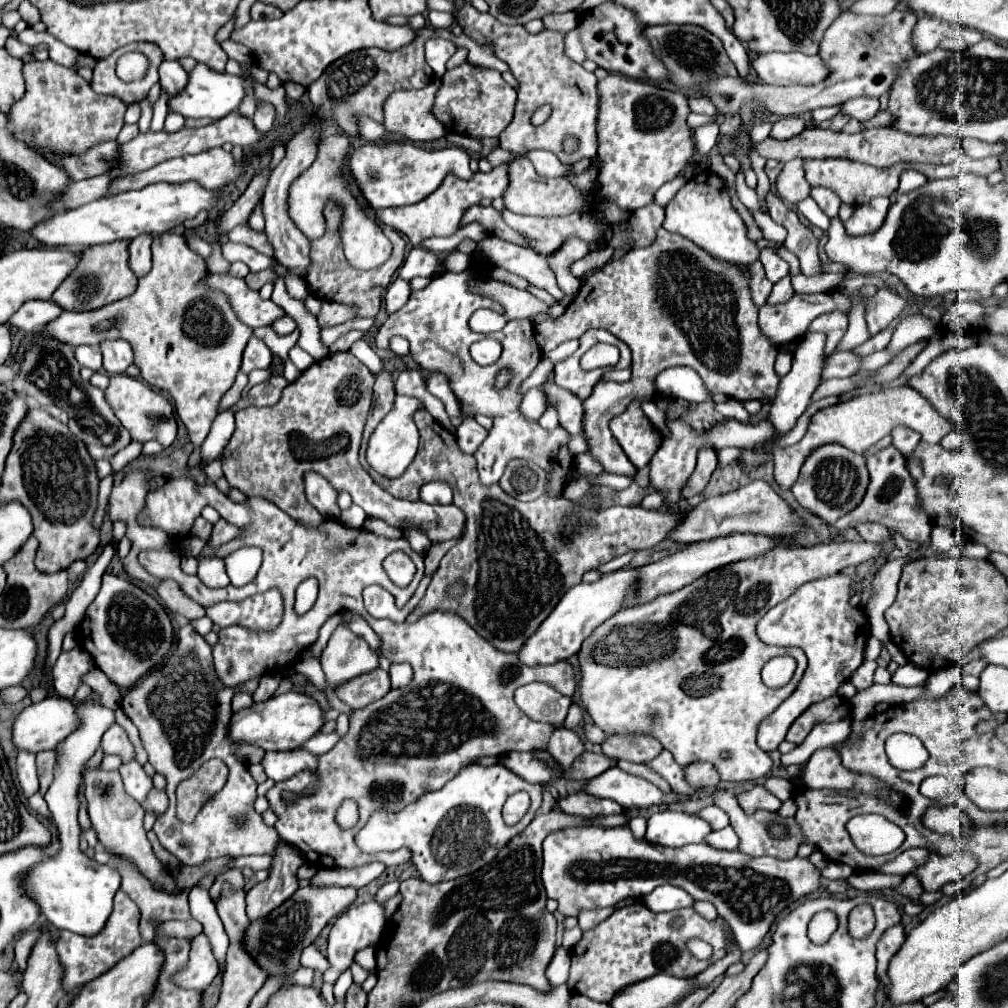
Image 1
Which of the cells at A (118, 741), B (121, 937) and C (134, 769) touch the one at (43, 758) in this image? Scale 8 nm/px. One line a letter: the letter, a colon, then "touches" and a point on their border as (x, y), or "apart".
A: apart
B: apart
C: apart

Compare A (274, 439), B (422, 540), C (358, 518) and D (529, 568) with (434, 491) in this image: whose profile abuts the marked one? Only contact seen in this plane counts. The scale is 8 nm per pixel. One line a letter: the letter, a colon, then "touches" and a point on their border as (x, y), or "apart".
A: touches (434, 503)
B: apart
C: apart
D: touches (441, 481)

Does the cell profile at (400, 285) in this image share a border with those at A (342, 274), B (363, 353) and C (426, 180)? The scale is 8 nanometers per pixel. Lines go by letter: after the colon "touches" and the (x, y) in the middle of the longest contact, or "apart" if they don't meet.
A: touches (388, 285)
B: apart
C: apart

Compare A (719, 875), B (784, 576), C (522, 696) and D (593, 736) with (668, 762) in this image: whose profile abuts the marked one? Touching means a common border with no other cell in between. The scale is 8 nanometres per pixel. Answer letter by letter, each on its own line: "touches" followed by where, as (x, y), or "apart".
A: apart
B: touches (673, 757)
C: apart
D: apart

